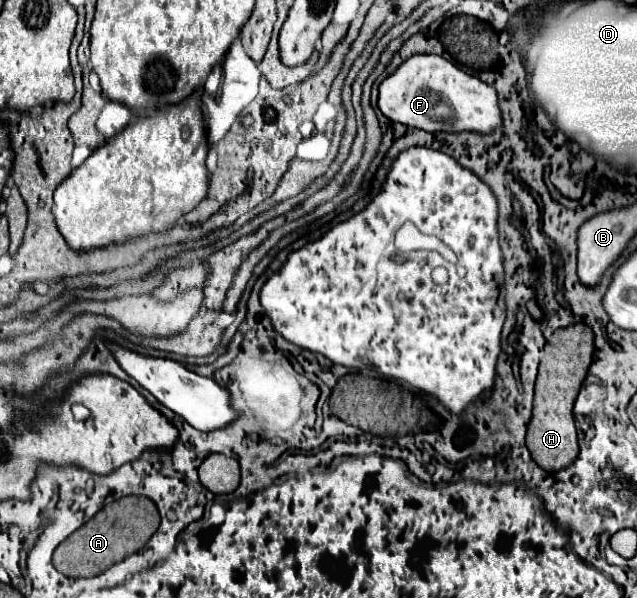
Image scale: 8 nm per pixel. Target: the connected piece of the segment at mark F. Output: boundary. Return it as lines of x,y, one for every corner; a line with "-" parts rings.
413,55
379,87
381,113
407,127
417,127
429,133
491,133
501,127
503,117
495,87
483,83
479,77
465,73
451,61
439,55

